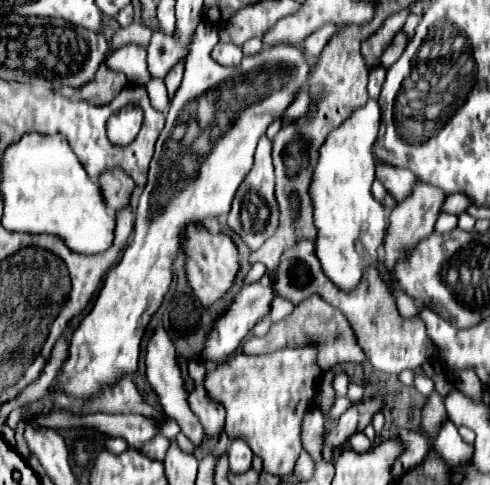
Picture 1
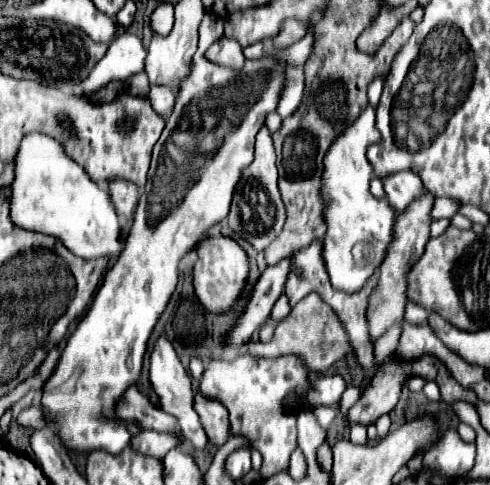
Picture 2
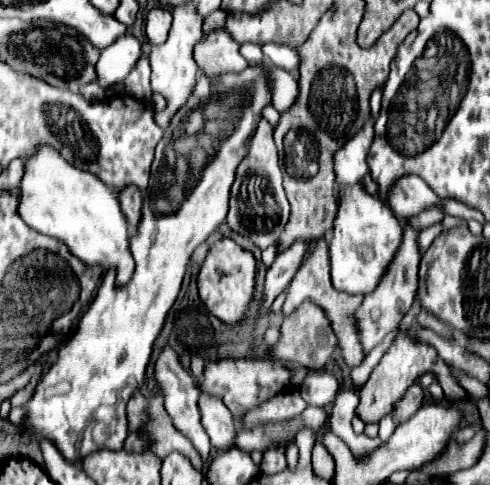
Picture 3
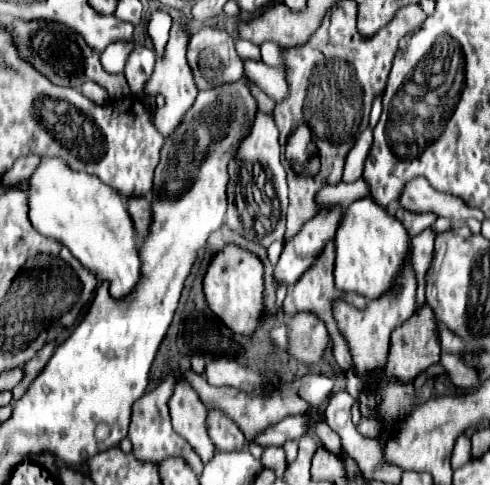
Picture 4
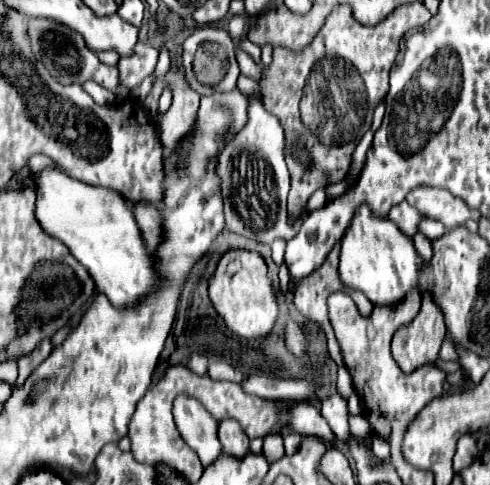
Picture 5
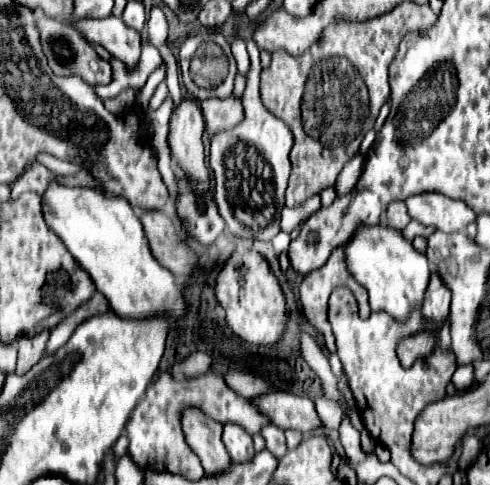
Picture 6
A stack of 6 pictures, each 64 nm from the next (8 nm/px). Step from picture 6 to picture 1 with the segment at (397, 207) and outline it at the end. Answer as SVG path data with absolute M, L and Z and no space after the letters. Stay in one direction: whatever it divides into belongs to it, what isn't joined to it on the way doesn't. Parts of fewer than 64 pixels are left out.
M452 194L452 196L446 198L442 212L450 212L450 214L458 216L458 214L466 212L470 206L472 206L472 200L468 196L464 196L464 194Z

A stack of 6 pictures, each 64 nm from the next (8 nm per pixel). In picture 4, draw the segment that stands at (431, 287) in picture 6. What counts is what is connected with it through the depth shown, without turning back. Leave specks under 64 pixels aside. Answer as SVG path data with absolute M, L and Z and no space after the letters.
M424 306L416 316L406 320L400 328L392 332L390 340L390 350L388 350L388 360L382 368L382 374L388 378L398 378L400 382L408 384L412 382L418 374L426 372L430 366L440 362L440 342L438 342L438 332L436 332L436 318L432 316L432 310Z

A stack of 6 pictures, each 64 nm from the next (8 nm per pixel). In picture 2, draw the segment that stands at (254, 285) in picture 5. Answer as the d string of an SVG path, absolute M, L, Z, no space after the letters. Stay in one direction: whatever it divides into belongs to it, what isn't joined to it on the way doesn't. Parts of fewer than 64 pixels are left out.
M228 236L218 238L204 238L196 244L198 260L194 264L192 276L194 276L194 290L200 300L200 304L208 312L226 312L234 306L236 298L240 296L240 290L248 276L248 258L246 252Z

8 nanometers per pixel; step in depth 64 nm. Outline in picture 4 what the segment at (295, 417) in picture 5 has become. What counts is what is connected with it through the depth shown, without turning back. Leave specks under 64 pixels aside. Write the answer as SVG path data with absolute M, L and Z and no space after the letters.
M324 422L314 424L314 430L316 430L320 442L324 442L322 446L324 446L328 452L342 456L342 444L340 444L340 438L338 438L338 434L336 434L328 424L324 424Z

